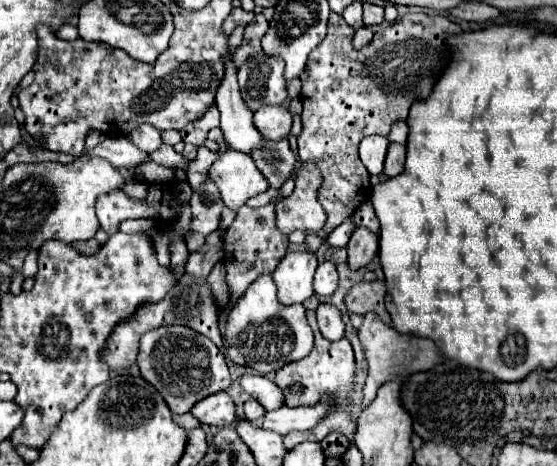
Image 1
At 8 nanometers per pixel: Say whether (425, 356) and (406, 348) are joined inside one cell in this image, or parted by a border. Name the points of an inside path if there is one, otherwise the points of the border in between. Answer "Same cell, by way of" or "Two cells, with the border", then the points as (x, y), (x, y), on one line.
Same cell, by way of (416, 351)

